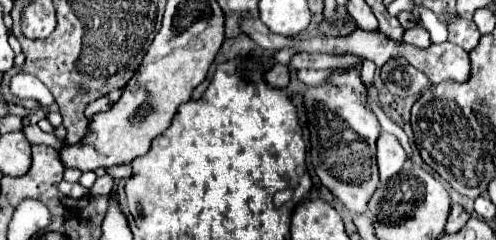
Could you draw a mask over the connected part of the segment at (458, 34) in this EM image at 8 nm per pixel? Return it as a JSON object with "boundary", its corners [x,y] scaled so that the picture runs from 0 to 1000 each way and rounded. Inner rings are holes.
{"boundary":[[[935,75],[907,83],[907,100],[903,100],[903,175],[915,175],[915,183],[931,192],[940,217],[948,217],[964,192],[964,167],[968,167],[968,133],[964,133],[956,92],[935,83]]]}

